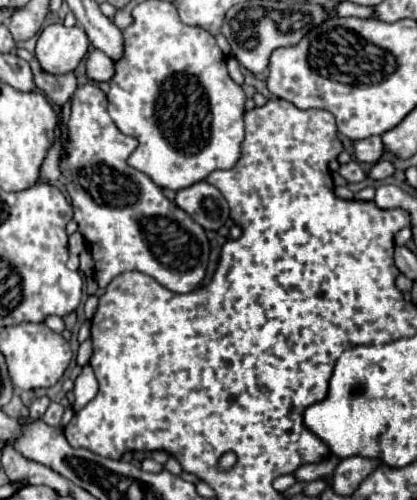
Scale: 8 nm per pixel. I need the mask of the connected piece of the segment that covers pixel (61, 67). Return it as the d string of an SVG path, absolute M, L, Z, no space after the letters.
M49 24L37 40L35 56L41 60L41 68L49 74L73 72L85 58L89 40L77 26L65 28L63 24Z

